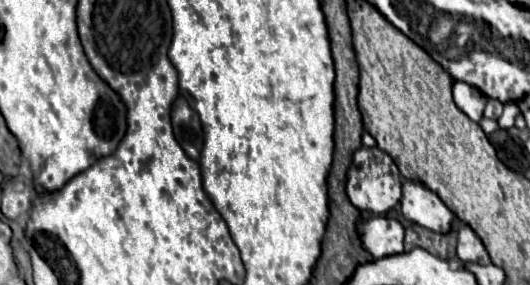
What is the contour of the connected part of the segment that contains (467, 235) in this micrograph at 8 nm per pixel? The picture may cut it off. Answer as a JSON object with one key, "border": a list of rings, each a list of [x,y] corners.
{"border":[[[466,224],[458,228],[458,246],[456,246],[456,256],[462,262],[476,262],[476,264],[490,264],[490,256],[482,244],[482,240],[474,234],[474,230]]]}

